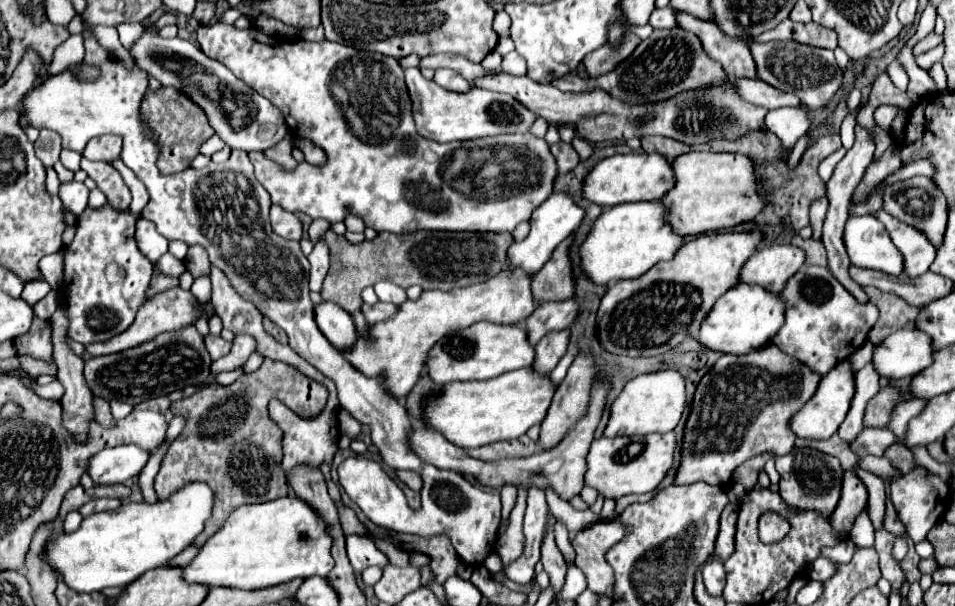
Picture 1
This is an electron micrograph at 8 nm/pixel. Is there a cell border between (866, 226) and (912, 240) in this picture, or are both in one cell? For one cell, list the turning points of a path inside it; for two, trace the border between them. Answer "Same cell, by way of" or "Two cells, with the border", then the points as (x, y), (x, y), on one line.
Two cells, with the border (874, 215), (880, 223), (884, 224), (892, 243), (902, 254), (903, 275)

